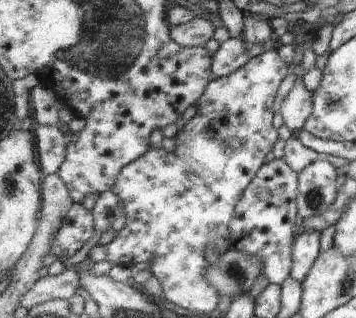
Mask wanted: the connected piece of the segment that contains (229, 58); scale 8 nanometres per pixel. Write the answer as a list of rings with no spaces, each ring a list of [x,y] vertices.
[[[231,37],[222,43],[221,49],[214,55],[212,65],[215,79],[231,75],[251,61],[245,42],[244,38]]]

